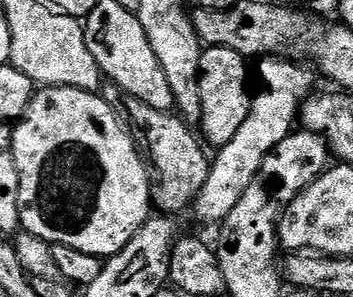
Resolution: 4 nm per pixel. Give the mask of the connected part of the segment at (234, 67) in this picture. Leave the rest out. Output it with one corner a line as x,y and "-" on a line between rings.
213,45
205,48
200,54
200,120
199,132
203,140
213,147
225,145
232,138
234,131
246,123
250,104
249,62
238,51
230,51
226,47

